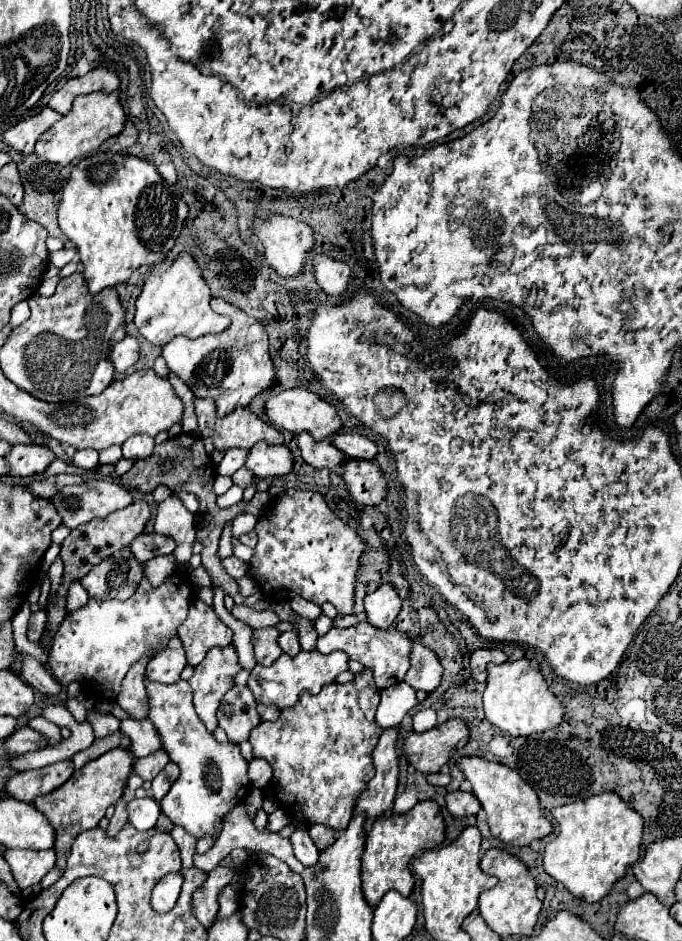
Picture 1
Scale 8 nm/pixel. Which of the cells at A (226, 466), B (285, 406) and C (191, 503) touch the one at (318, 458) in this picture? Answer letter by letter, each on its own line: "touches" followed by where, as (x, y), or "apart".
A: apart
B: touches (312, 437)
C: apart

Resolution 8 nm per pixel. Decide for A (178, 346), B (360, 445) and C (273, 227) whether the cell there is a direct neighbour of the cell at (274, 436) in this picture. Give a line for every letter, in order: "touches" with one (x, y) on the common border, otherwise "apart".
A: touches (216, 405)
B: apart
C: apart

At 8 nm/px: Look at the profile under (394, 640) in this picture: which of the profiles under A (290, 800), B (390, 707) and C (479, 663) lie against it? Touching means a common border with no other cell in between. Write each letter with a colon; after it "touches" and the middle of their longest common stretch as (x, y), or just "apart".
A: touches (373, 677)
B: touches (392, 685)
C: apart

